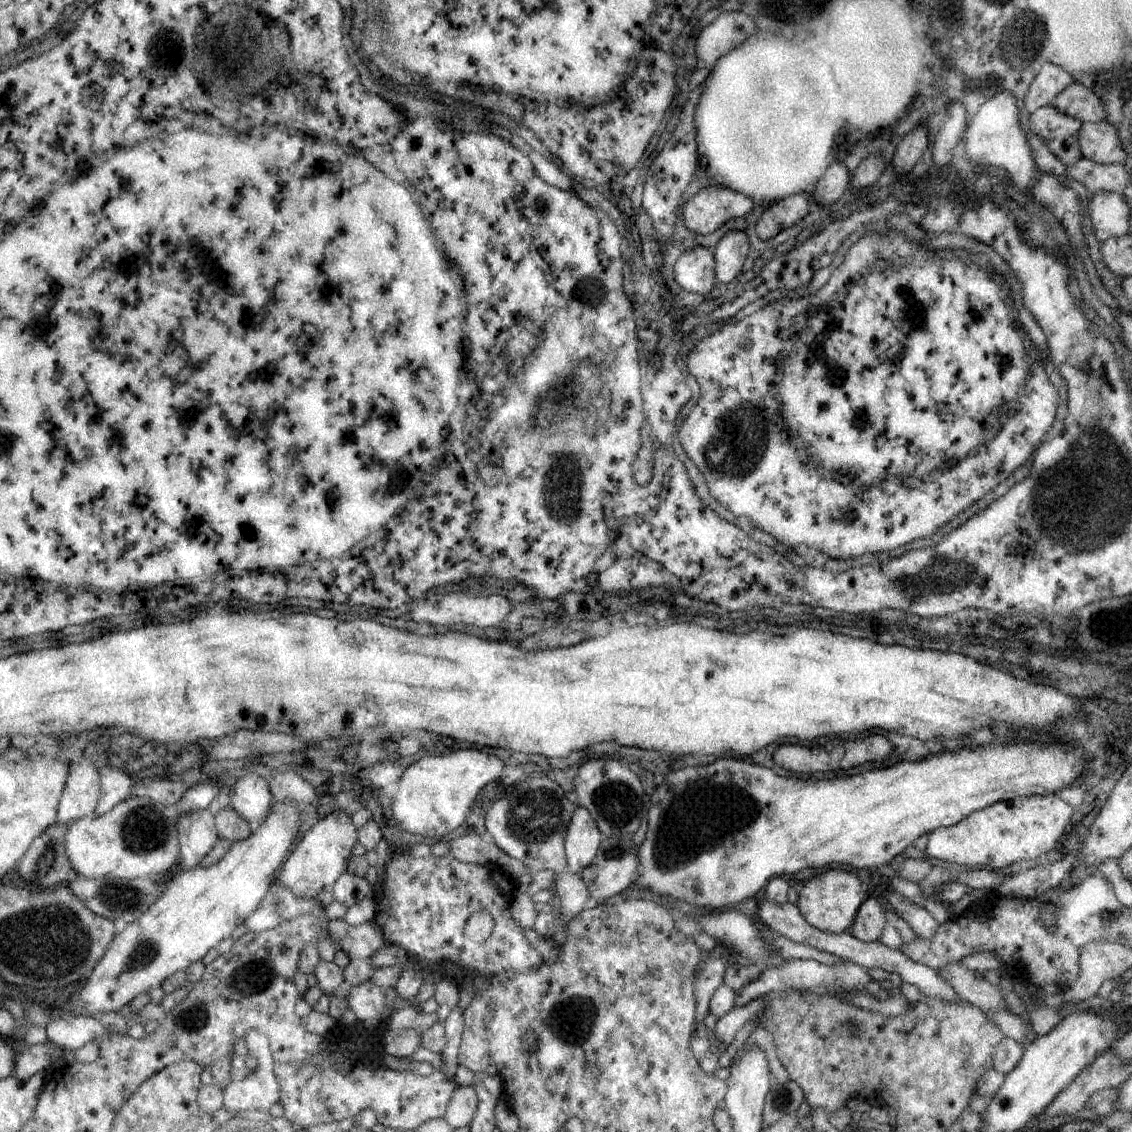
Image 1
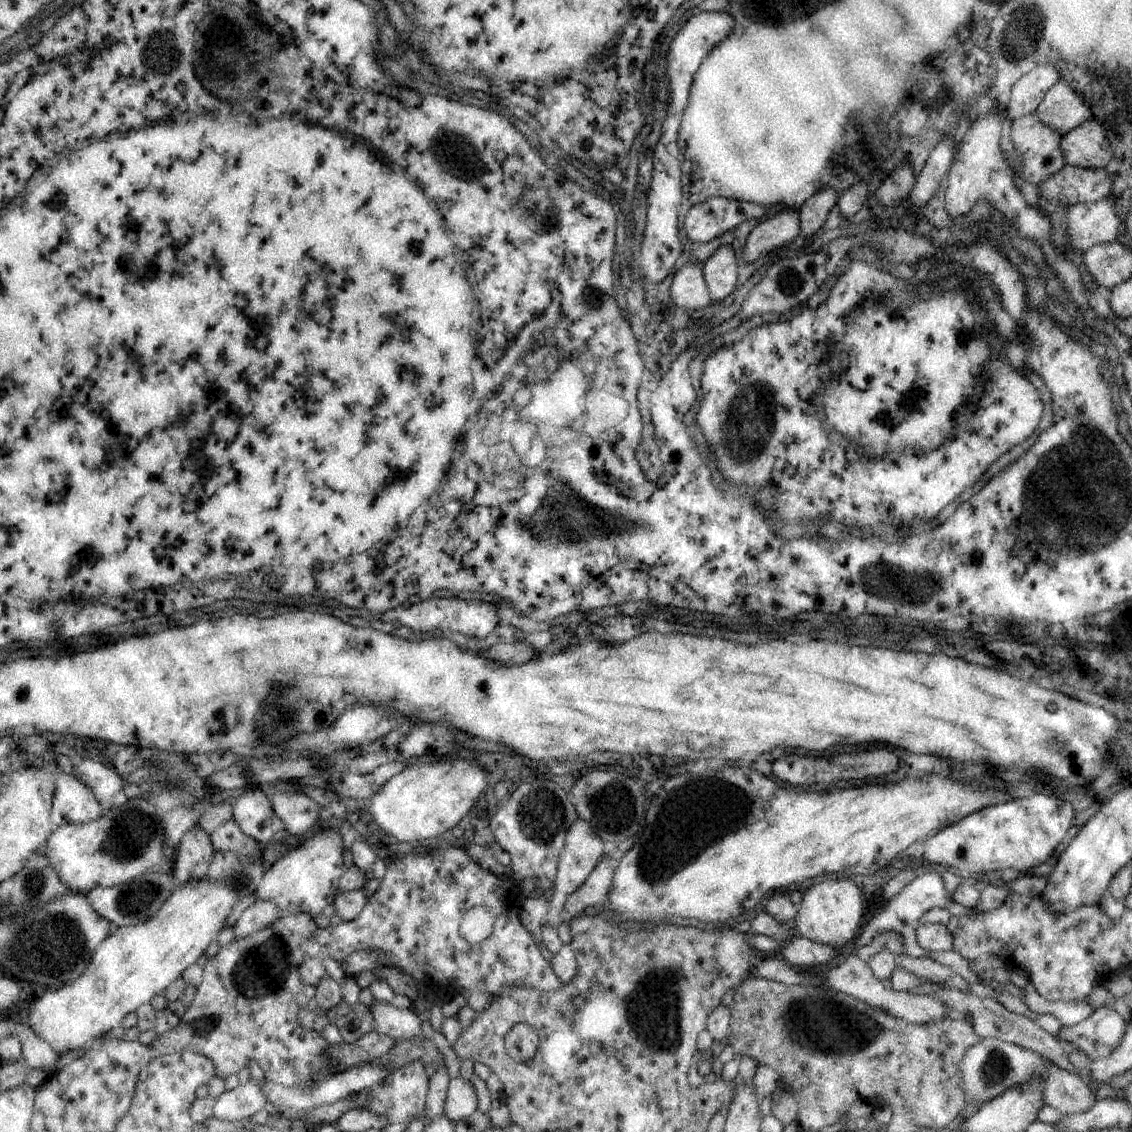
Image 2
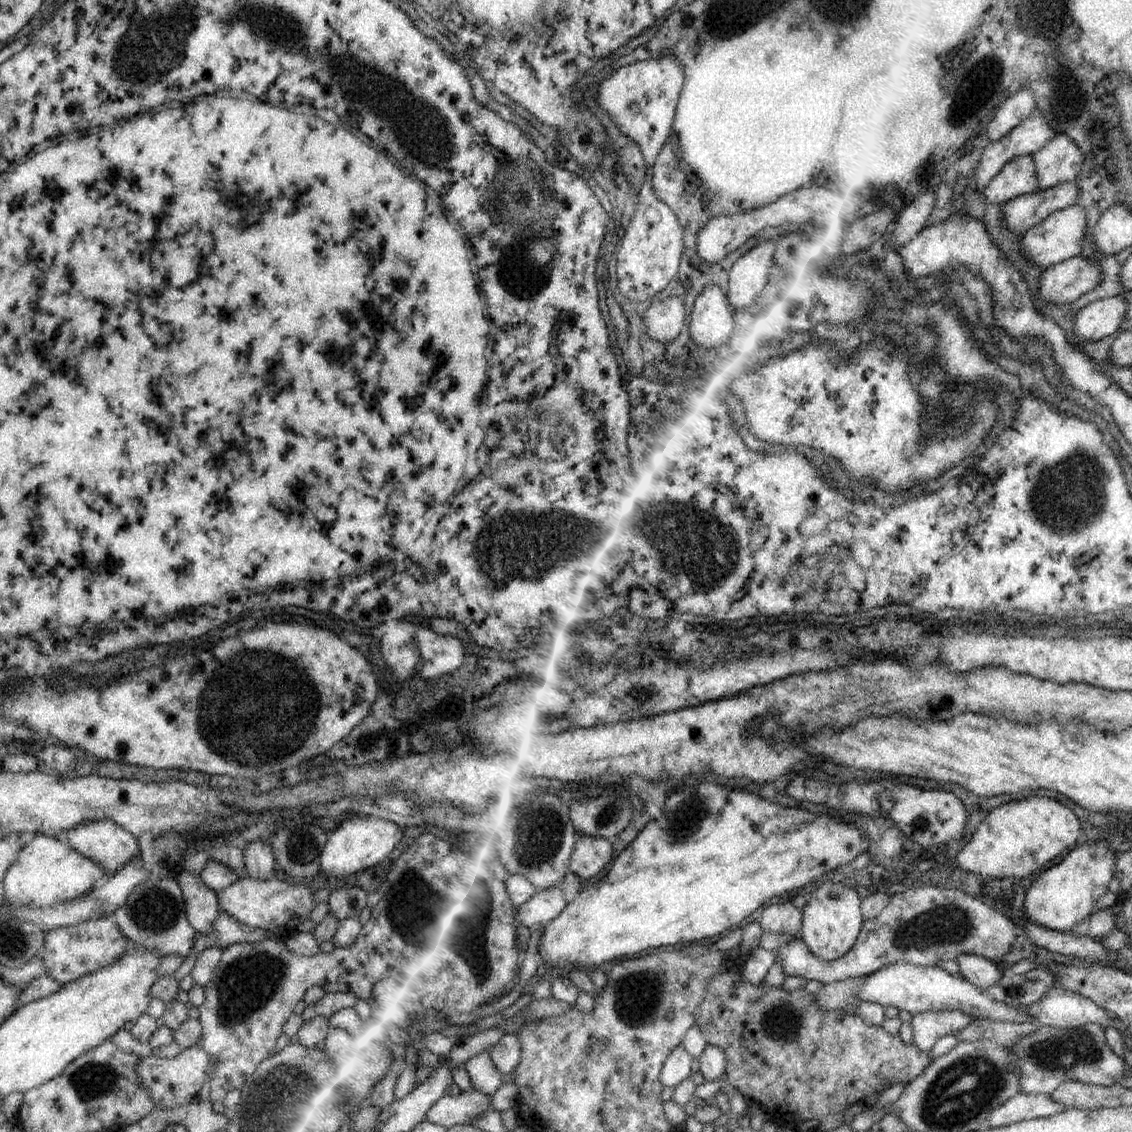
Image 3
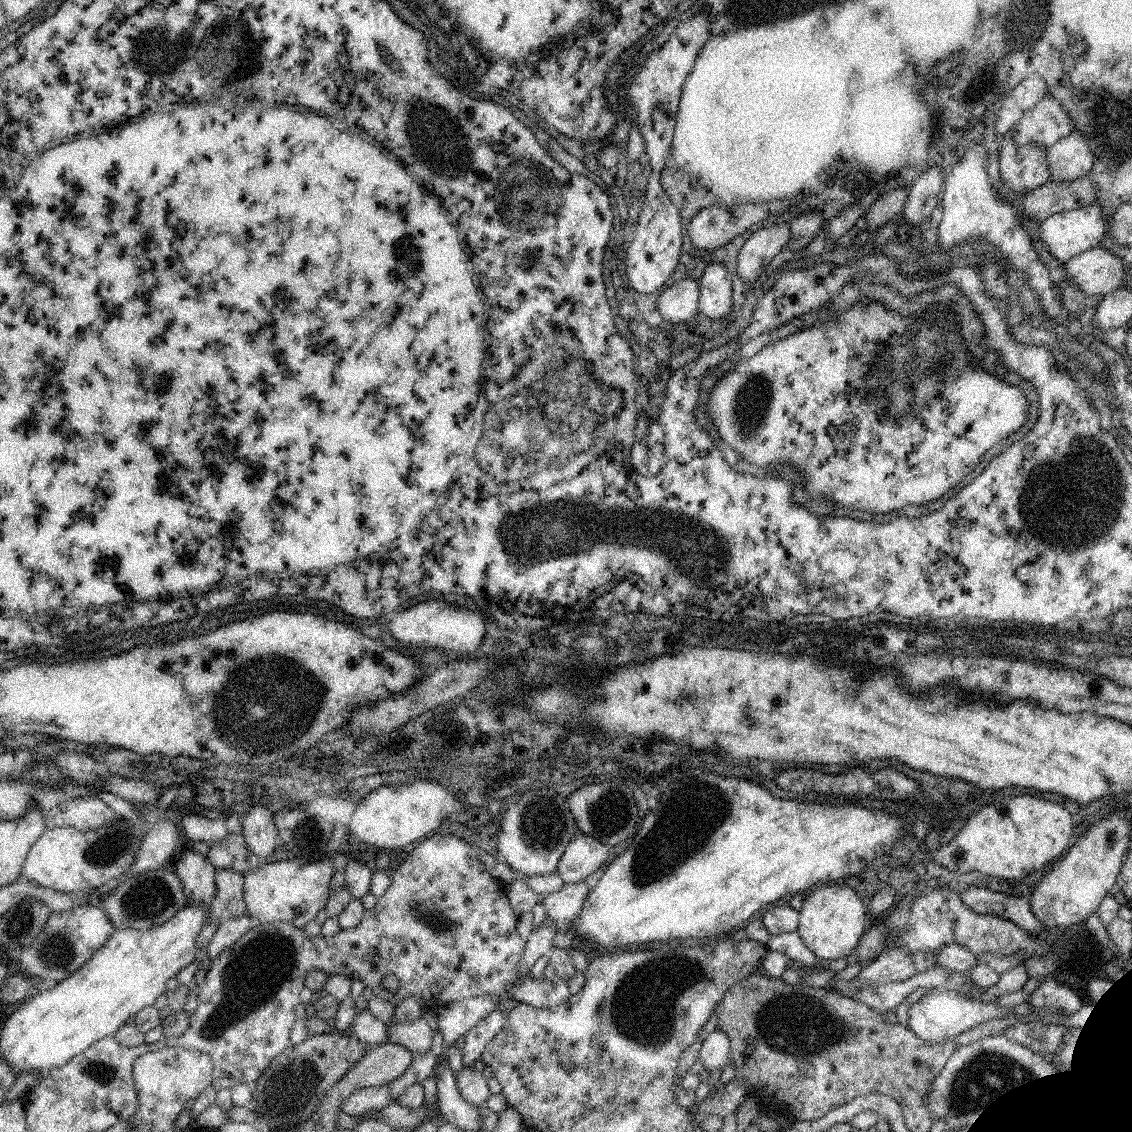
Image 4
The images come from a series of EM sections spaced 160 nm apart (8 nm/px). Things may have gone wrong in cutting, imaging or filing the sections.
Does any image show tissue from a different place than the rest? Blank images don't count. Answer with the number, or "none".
none

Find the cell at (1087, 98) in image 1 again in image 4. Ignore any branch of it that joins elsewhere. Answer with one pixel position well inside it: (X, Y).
(1047, 121)

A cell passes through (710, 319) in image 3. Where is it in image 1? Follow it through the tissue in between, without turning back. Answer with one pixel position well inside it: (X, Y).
(730, 253)

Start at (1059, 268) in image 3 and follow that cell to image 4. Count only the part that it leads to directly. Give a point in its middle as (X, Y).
(1096, 272)

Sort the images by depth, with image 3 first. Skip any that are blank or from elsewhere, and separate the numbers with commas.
3, 4, 2, 1

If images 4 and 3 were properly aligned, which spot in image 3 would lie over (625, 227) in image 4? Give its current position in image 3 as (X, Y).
(622, 233)

